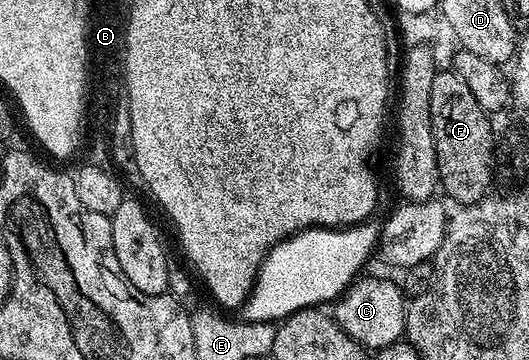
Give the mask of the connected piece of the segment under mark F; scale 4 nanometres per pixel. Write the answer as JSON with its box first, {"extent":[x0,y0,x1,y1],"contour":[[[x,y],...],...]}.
{"extent":[430,68,497,204],"contour":[[[440,68],[437,69],[436,75],[434,76],[434,88],[430,88],[430,124],[432,125],[432,131],[434,132],[434,148],[438,152],[438,172],[440,173],[440,184],[443,193],[448,193],[454,201],[460,202],[456,204],[471,204],[478,202],[480,197],[487,192],[492,182],[494,181],[494,162],[492,160],[497,155],[497,141],[495,135],[491,134],[488,128],[488,122],[490,120],[489,111],[482,108],[482,104],[478,104],[478,100],[474,100],[474,95],[470,93],[470,88],[462,80],[462,76],[458,76],[455,70],[451,68]]]}

